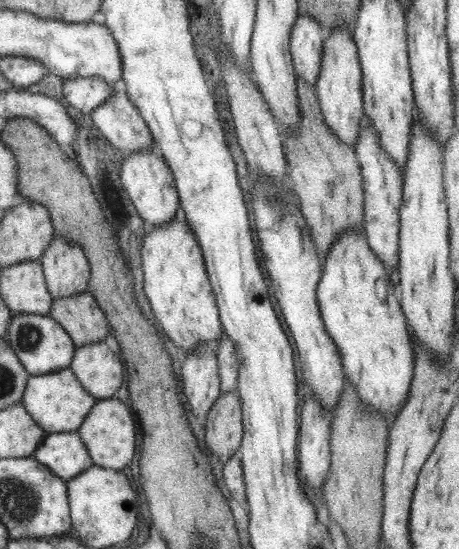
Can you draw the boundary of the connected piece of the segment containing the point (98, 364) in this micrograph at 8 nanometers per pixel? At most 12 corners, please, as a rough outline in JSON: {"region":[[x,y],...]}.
{"region":[[103,341],[75,350],[69,365],[96,400],[115,397],[122,360]]}

